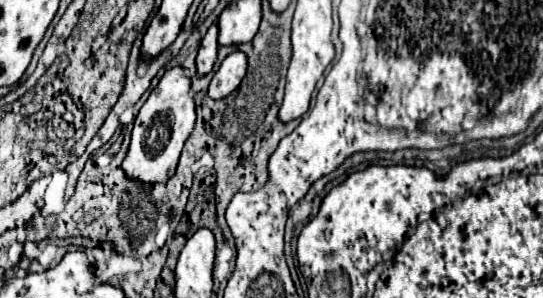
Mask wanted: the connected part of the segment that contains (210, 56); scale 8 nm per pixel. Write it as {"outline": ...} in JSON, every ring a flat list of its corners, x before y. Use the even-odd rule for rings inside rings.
{"outline":[[212,23,202,39,198,57,196,57,196,67,200,77,204,77,206,73,212,71,214,63,216,63,216,55,218,55,218,25]]}

